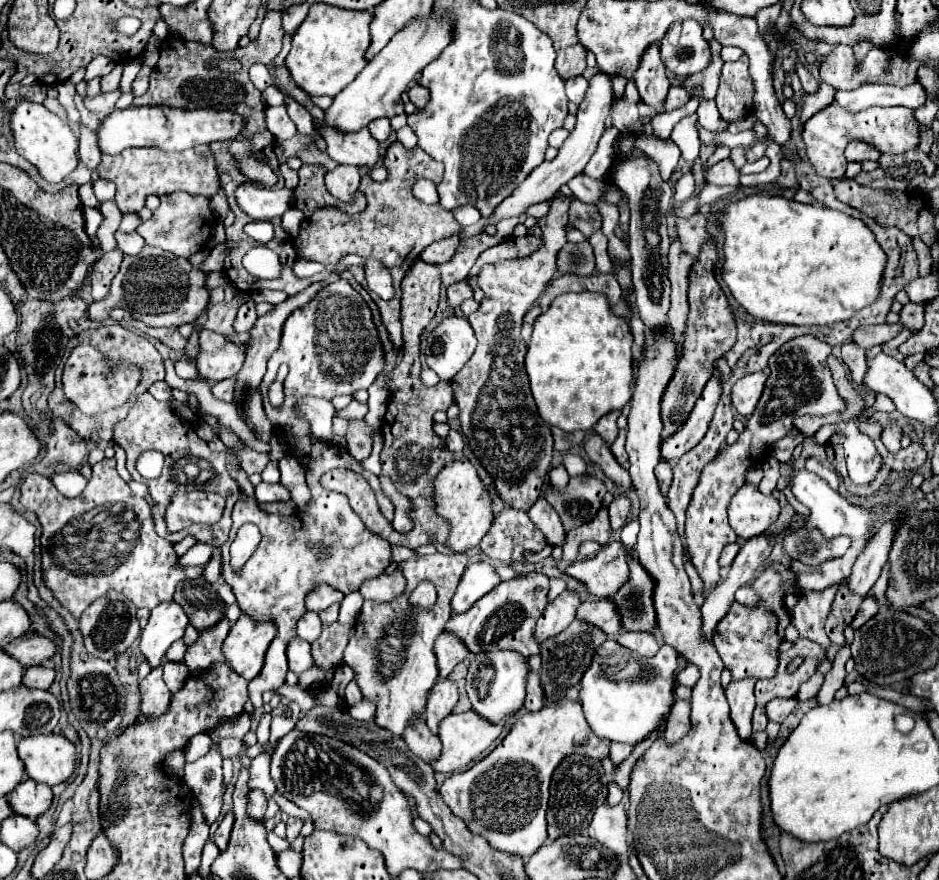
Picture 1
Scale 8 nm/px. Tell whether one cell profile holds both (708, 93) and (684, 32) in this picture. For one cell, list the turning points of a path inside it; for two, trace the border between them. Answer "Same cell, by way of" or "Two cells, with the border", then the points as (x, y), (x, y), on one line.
Two cells, with the border (686, 78), (700, 73), (708, 67), (712, 57), (708, 42)

